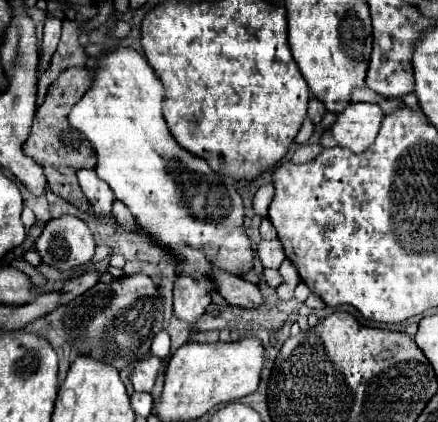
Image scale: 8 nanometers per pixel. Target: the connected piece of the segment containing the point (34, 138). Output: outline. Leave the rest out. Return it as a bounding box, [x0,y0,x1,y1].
[22,67,96,211]

